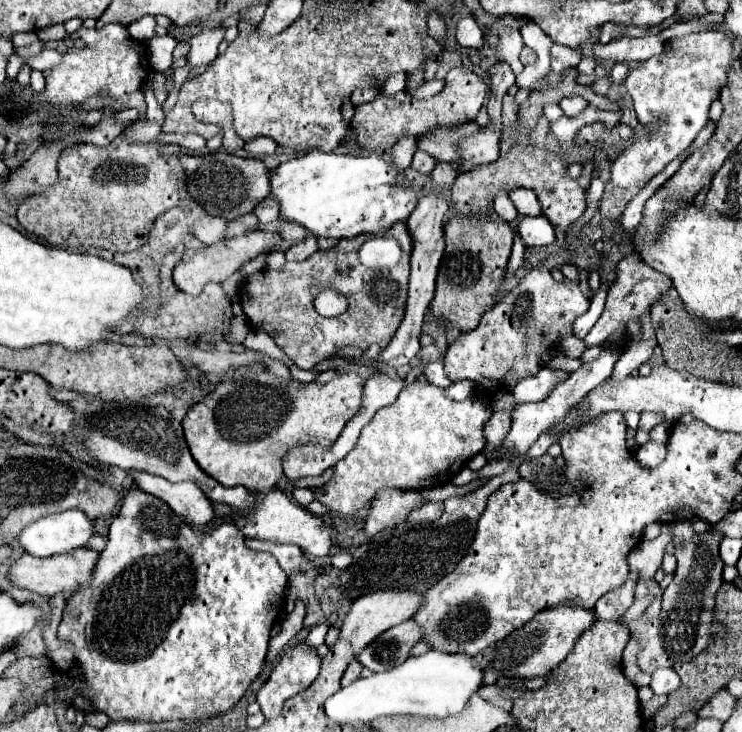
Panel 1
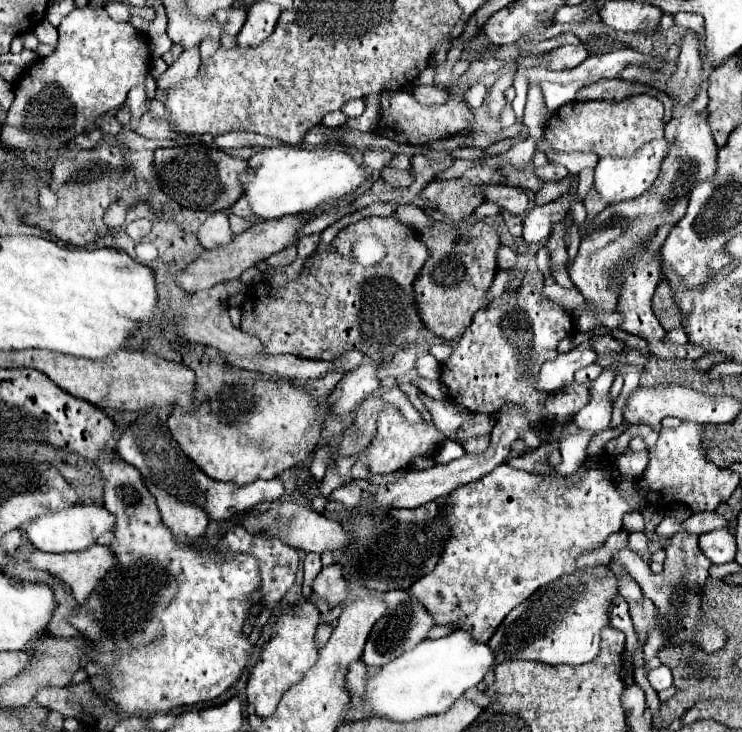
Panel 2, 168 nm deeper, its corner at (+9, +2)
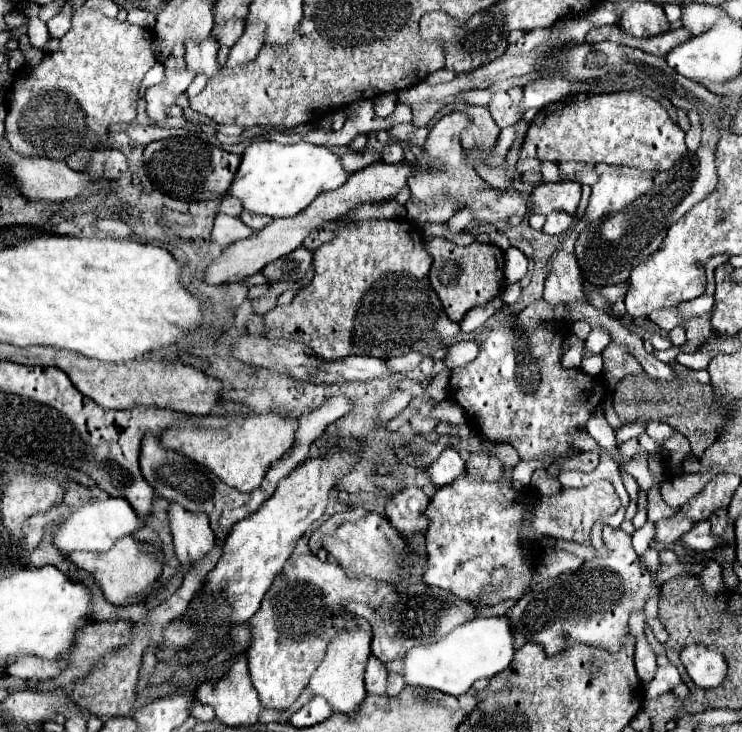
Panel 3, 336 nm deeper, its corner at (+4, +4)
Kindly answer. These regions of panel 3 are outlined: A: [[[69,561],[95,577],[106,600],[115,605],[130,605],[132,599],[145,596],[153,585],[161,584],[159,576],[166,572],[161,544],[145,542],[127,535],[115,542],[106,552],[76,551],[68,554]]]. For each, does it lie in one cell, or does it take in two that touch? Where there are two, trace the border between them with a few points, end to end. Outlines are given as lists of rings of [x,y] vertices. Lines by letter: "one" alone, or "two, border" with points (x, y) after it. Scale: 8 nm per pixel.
A: one

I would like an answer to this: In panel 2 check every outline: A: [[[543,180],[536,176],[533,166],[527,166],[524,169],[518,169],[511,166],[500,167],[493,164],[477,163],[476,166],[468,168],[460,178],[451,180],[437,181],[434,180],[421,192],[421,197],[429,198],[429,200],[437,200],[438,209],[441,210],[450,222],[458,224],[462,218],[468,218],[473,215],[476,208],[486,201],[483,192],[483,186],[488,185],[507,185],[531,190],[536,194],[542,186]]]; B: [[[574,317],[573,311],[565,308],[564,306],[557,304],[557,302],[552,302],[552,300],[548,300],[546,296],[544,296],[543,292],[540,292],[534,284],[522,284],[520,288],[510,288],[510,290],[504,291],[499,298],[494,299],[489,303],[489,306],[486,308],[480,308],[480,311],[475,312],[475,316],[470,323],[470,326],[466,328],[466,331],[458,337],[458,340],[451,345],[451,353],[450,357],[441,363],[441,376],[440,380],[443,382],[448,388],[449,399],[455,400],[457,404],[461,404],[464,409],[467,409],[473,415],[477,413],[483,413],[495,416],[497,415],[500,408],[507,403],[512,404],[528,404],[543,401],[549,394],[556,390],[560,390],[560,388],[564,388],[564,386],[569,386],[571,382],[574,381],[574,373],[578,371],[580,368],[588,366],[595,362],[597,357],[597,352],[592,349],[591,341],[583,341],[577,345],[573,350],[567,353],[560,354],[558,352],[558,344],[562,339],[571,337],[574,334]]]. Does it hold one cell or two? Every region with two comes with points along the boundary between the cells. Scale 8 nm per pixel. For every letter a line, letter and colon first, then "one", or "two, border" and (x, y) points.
A: one
B: two, border (559, 353), (555, 357), (547, 359), (541, 365), (532, 381), (536, 390), (548, 394)

